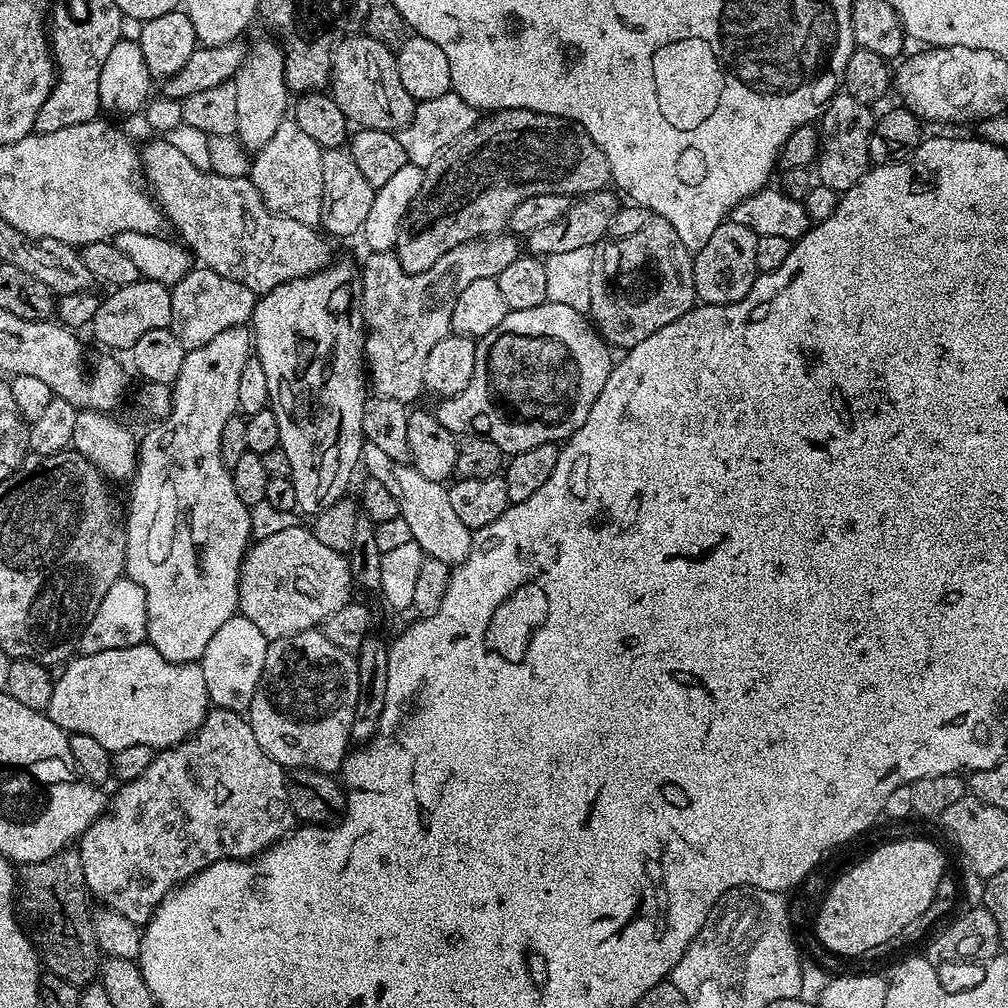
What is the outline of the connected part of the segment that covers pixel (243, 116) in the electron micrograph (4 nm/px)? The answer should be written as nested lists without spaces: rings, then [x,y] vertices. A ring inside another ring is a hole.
[[[272,40],[249,43],[244,61],[234,77],[238,98],[235,135],[248,150],[258,150],[264,146],[274,136],[274,130],[284,123],[290,108],[290,89],[284,78],[284,52],[281,45]]]

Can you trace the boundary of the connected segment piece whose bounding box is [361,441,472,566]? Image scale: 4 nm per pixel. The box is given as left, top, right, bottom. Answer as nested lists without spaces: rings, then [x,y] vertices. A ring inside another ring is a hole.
[[[368,441],[361,448],[361,465],[368,471],[366,474],[369,479],[380,482],[390,492],[398,506],[399,515],[406,519],[413,540],[425,555],[449,566],[459,565],[465,560],[472,545],[472,530],[455,516],[444,484],[423,477],[411,463],[395,462],[394,458],[387,457],[378,446]]]

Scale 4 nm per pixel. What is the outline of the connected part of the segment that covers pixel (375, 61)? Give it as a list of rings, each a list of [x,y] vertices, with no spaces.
[[[367,34],[345,35],[333,48],[330,95],[353,125],[387,132],[399,133],[405,128],[417,106],[398,78],[395,51]]]

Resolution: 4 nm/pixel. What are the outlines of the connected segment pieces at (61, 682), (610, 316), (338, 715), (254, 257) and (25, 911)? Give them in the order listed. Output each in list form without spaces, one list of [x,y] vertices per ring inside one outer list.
[[[147,642],[138,646],[123,648],[122,650],[102,650],[102,654],[90,654],[89,656],[77,655],[63,665],[62,671],[64,673],[61,676],[57,675],[55,677],[52,686],[52,697],[46,709],[48,717],[69,734],[73,732],[90,734],[90,738],[95,738],[97,742],[102,742],[102,746],[106,746],[111,753],[123,750],[128,746],[148,746],[153,750],[172,748],[176,744],[180,744],[186,737],[192,735],[193,732],[196,732],[198,726],[206,718],[206,714],[210,710],[203,667],[196,662],[190,664],[175,664],[174,662],[170,662],[166,658],[162,658],[162,654],[158,654],[158,650],[154,650],[154,646]]]
[[[652,216],[646,226],[638,230],[638,234],[601,243],[594,251],[594,266],[590,270],[588,312],[596,331],[609,345],[617,344],[620,350],[627,350],[650,338],[650,334],[662,330],[662,326],[670,326],[670,322],[682,318],[682,314],[686,314],[697,303],[692,258],[693,253],[682,246],[682,238],[678,238],[674,226],[661,216]]]
[[[307,628],[304,632],[294,632],[289,636],[271,641],[266,650],[266,662],[258,672],[258,683],[255,685],[252,701],[246,710],[246,719],[248,725],[254,730],[254,738],[258,738],[258,746],[262,746],[262,750],[266,750],[266,754],[270,754],[270,758],[274,758],[274,762],[278,762],[286,770],[309,768],[310,770],[318,770],[329,774],[339,773],[344,763],[344,757],[350,751],[351,724],[354,722],[355,706],[358,701],[358,670],[357,657],[349,649],[334,646],[334,642],[330,642],[330,638],[326,638],[326,634],[322,630]]]
[[[167,138],[152,139],[156,140],[150,141],[138,152],[143,179],[150,185],[151,195],[160,205],[161,212],[180,231],[179,239],[203,267],[222,274],[222,278],[234,278],[234,282],[242,282],[246,290],[263,294],[274,290],[274,286],[318,272],[333,259],[332,248],[328,245],[329,237],[323,231],[270,211],[251,179],[243,176],[224,177],[194,166],[194,162],[190,162],[190,158],[186,158],[186,154],[182,154],[182,150],[178,150],[178,146],[174,146]]]
[[[69,846],[37,864],[25,864],[18,872],[18,916],[47,971],[83,986],[97,979],[102,963],[92,929],[89,893],[84,887],[80,853]]]

